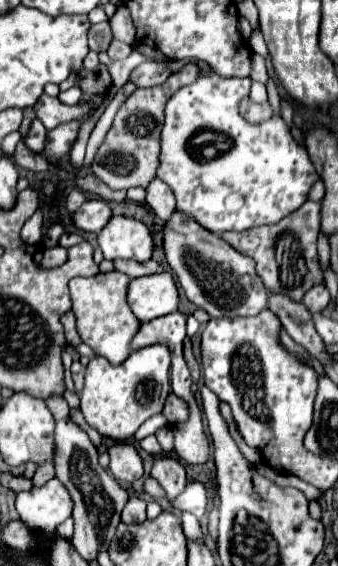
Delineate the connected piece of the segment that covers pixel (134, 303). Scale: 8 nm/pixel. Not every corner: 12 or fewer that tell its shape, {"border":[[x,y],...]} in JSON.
{"border":[[172,274],[130,280],[128,306],[140,322],[174,312]]}

